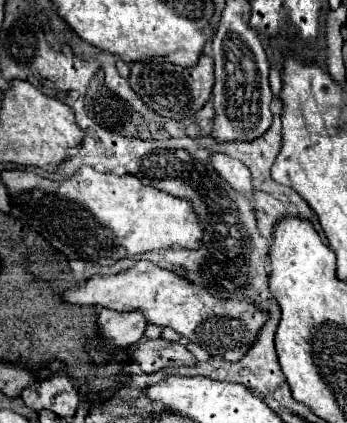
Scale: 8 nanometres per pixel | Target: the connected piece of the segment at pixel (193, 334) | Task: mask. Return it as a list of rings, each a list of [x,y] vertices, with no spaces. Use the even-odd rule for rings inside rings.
[[[138,261],[136,267],[118,275],[94,275],[86,281],[86,285],[66,291],[64,299],[74,305],[100,305],[116,311],[142,311],[148,323],[172,327],[192,343],[202,345],[210,355],[218,355],[230,363],[240,361],[250,345],[254,345],[268,317],[262,309],[248,301],[218,299],[204,287],[194,285],[186,281],[186,277],[150,261]]]

